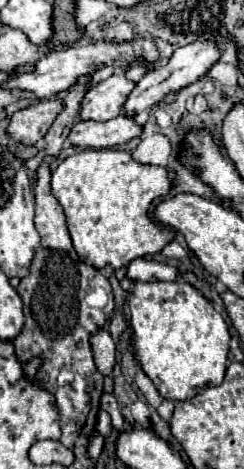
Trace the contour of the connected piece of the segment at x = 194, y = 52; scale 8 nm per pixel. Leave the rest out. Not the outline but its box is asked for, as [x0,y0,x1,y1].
[124,42,220,116]

